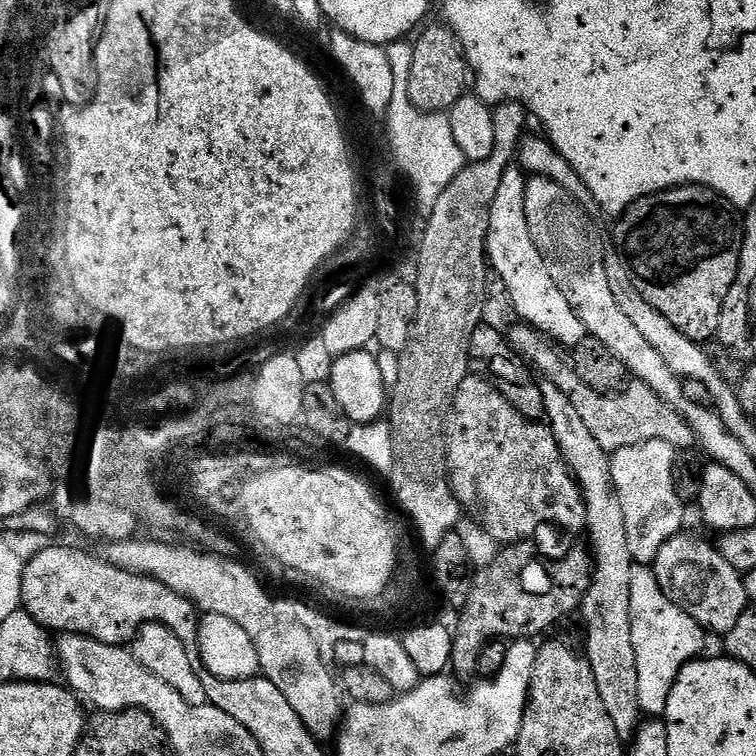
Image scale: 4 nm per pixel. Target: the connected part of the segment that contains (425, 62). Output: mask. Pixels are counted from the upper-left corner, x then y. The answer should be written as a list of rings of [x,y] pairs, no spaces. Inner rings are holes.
[[[444,24],[427,28],[418,34],[421,35],[413,43],[414,58],[408,81],[408,94],[412,104],[421,111],[446,112],[467,91],[467,60],[460,40],[453,34],[451,28]]]

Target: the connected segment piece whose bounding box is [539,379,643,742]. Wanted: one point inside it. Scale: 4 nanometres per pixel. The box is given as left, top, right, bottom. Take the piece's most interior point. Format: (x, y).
(609, 648)

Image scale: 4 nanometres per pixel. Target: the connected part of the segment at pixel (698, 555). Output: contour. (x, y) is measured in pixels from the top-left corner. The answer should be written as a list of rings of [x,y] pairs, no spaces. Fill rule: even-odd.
[[[681,532],[666,541],[652,569],[663,593],[709,633],[727,635],[749,609],[743,575],[734,570],[713,543],[711,545],[694,534]]]

